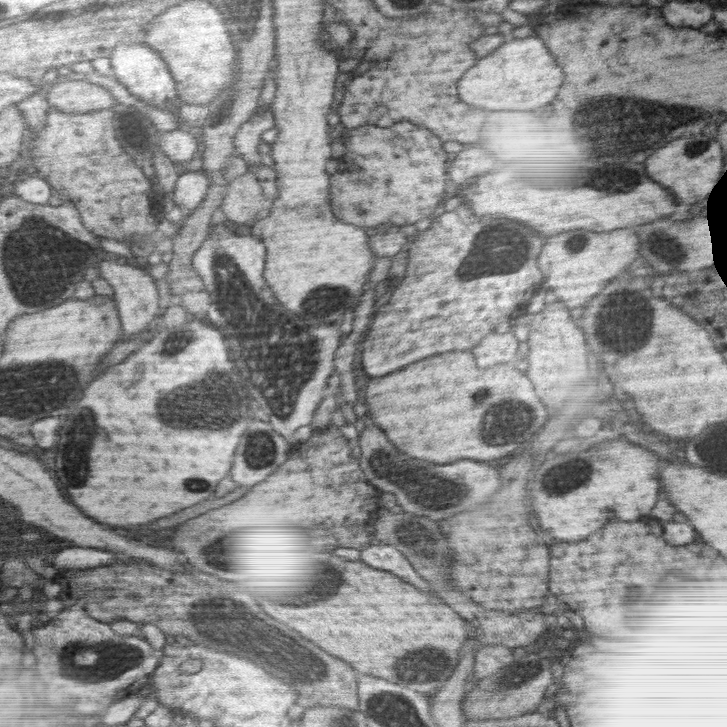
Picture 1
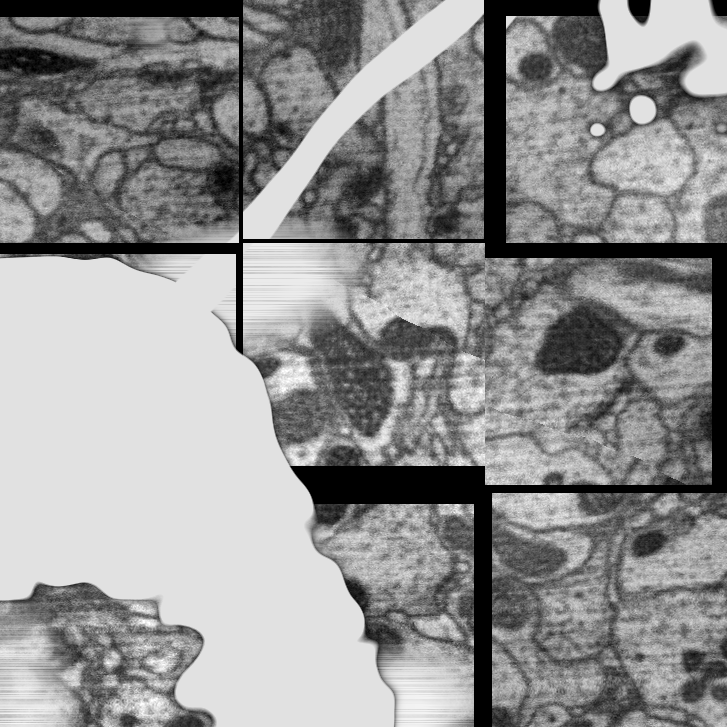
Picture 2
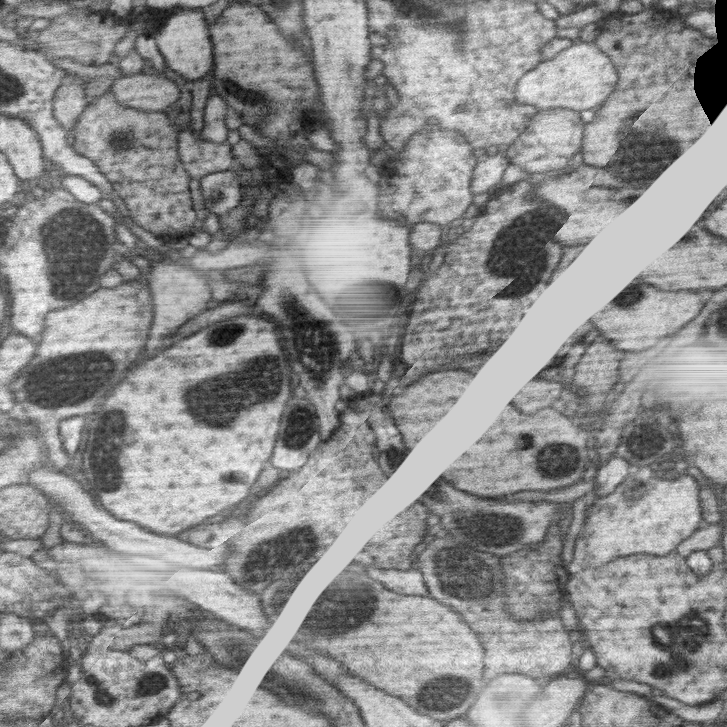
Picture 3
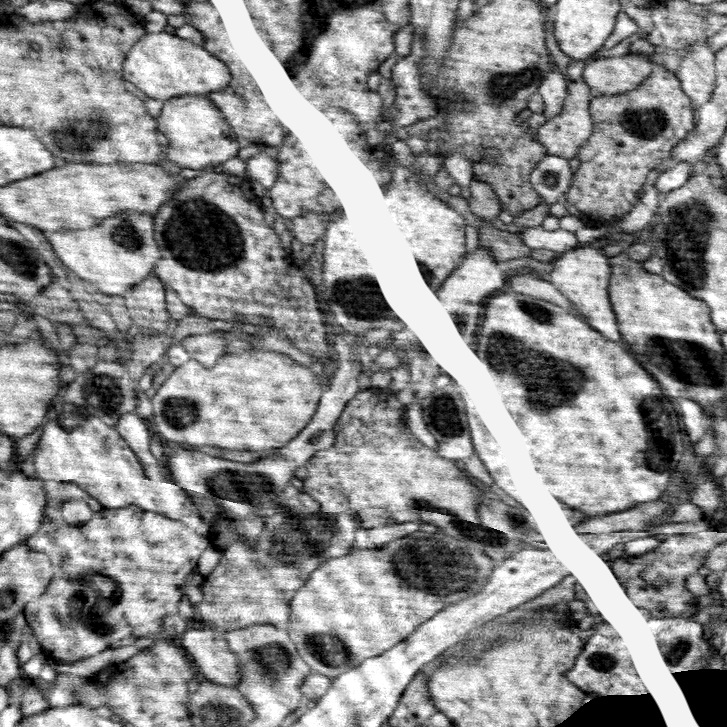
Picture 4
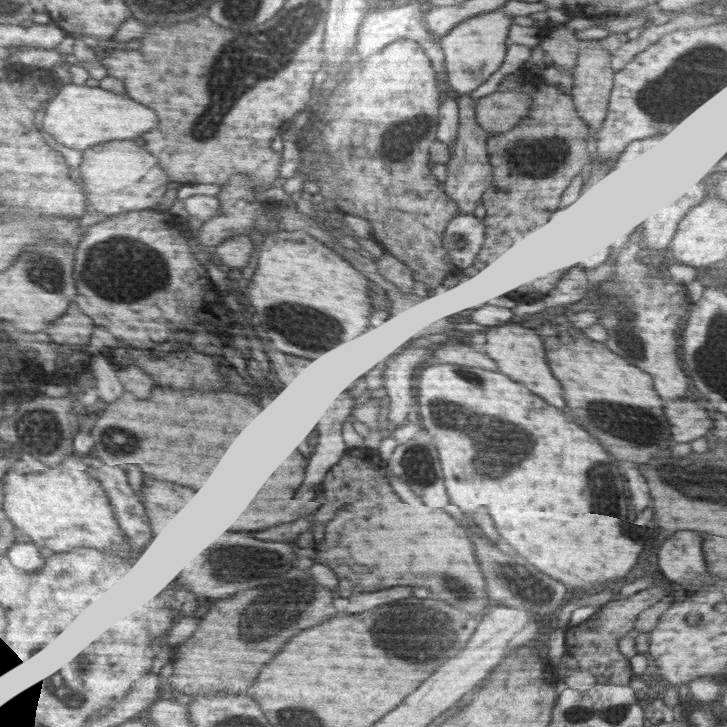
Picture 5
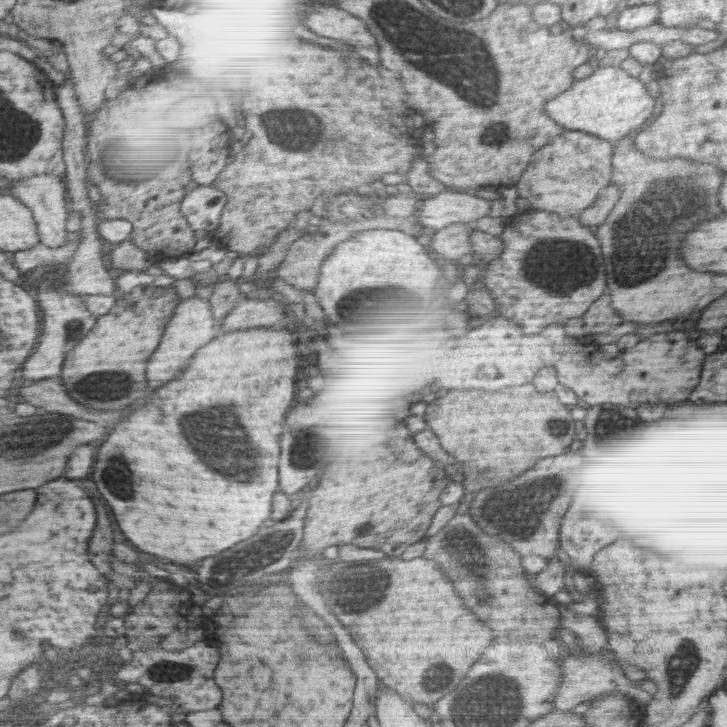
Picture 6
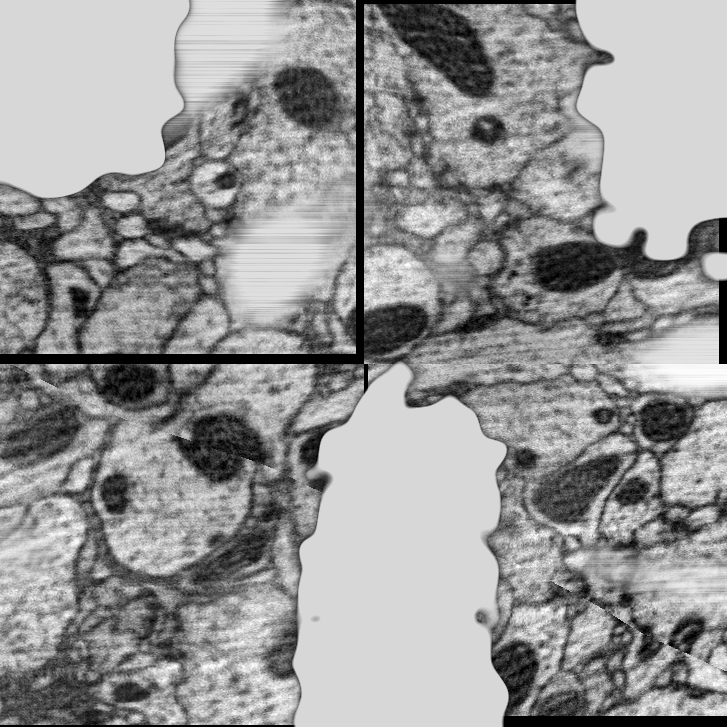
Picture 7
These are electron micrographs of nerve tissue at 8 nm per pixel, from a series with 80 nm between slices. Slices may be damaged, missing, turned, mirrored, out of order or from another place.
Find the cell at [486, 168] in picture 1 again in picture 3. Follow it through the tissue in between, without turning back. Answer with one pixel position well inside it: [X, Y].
[487, 175]

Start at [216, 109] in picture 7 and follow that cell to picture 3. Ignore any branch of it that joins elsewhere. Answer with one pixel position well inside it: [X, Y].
[200, 157]

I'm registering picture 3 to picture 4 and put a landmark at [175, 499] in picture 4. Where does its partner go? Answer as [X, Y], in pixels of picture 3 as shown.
[599, 542]

